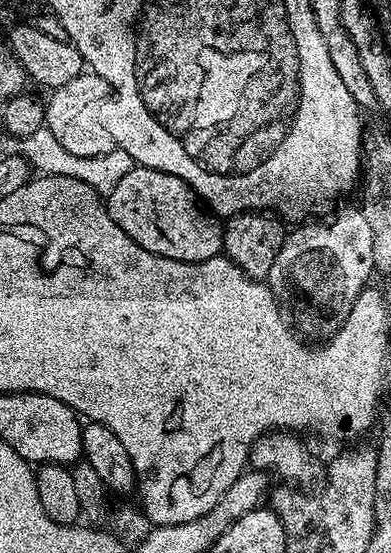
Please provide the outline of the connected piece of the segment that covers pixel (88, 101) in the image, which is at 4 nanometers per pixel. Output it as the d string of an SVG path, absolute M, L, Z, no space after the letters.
M90 72L81 73L77 80L69 80L69 84L61 84L61 88L50 91L49 97L45 102L45 128L57 136L57 144L61 144L65 152L73 152L73 156L101 156L116 150L113 136L109 136L109 128L103 123L109 102L109 87L104 78Z

